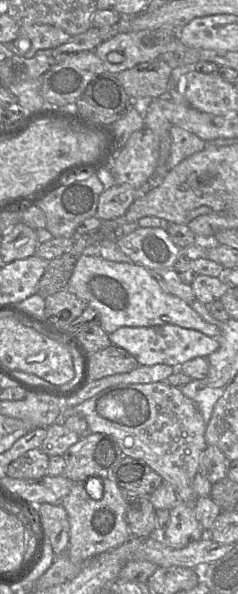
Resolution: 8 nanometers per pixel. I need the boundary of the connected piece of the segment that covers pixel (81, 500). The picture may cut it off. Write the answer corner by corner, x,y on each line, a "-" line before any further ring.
109,477
102,479
103,496
93,499
86,491
84,481
73,483
61,505
67,512
70,538
66,555
75,563
84,563
91,557
117,547
132,536
125,519
125,497
120,487

